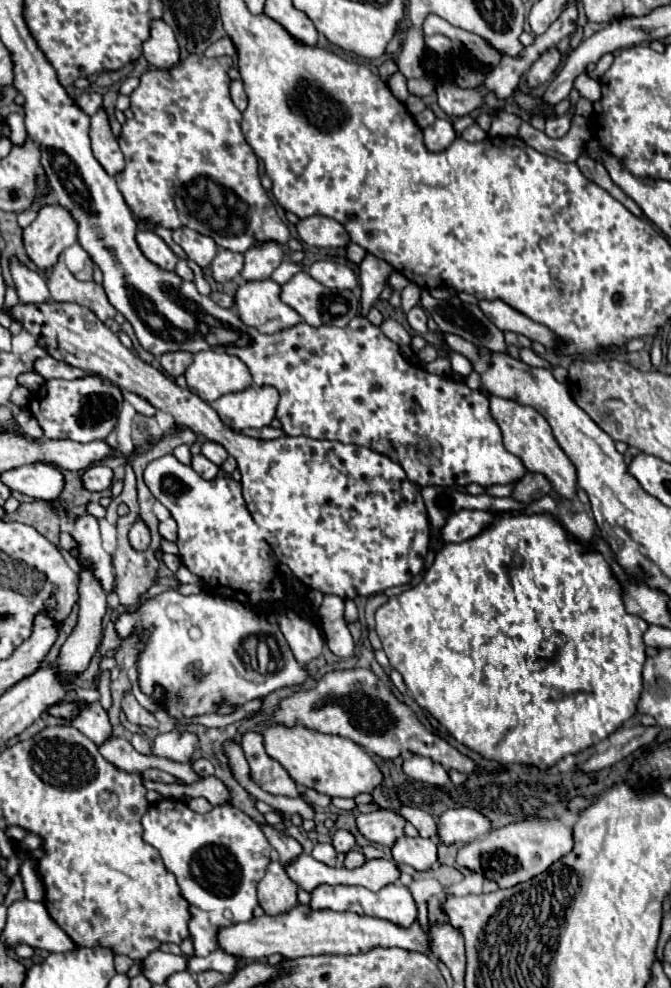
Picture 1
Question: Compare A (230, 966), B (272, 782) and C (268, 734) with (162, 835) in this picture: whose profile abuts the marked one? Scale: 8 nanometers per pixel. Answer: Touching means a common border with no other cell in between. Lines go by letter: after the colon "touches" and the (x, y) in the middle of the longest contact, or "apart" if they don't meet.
A: touches (206, 955)
B: apart
C: apart

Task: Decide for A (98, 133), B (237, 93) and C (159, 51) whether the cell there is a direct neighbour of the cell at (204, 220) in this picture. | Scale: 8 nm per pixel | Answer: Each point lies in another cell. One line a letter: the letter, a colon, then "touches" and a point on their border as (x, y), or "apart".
A: touches (123, 156)
B: touches (232, 99)
C: touches (164, 68)

